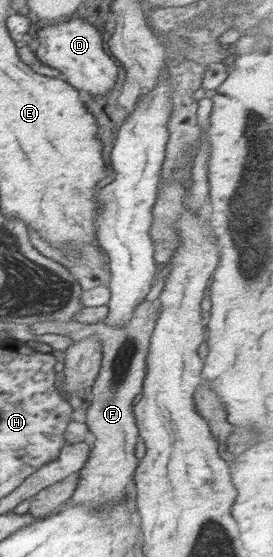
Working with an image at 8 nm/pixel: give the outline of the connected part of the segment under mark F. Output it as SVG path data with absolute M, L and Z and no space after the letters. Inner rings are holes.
M145 298L134 308L133 317L122 328L113 328L104 321L94 324L73 320L39 321L29 324L35 335L45 333L67 335L73 342L96 337L102 345L100 372L93 384L92 397L89 399L90 404L83 419L88 425L93 444L90 457L79 471L81 479L77 483L73 496L59 509L69 504L89 506L89 508L109 506L113 502L121 502L130 492L128 489L132 489L138 460L135 456L135 444L140 437L133 411L133 399L143 391L143 382L147 373L146 354L149 351L150 337L159 315L158 303Z

